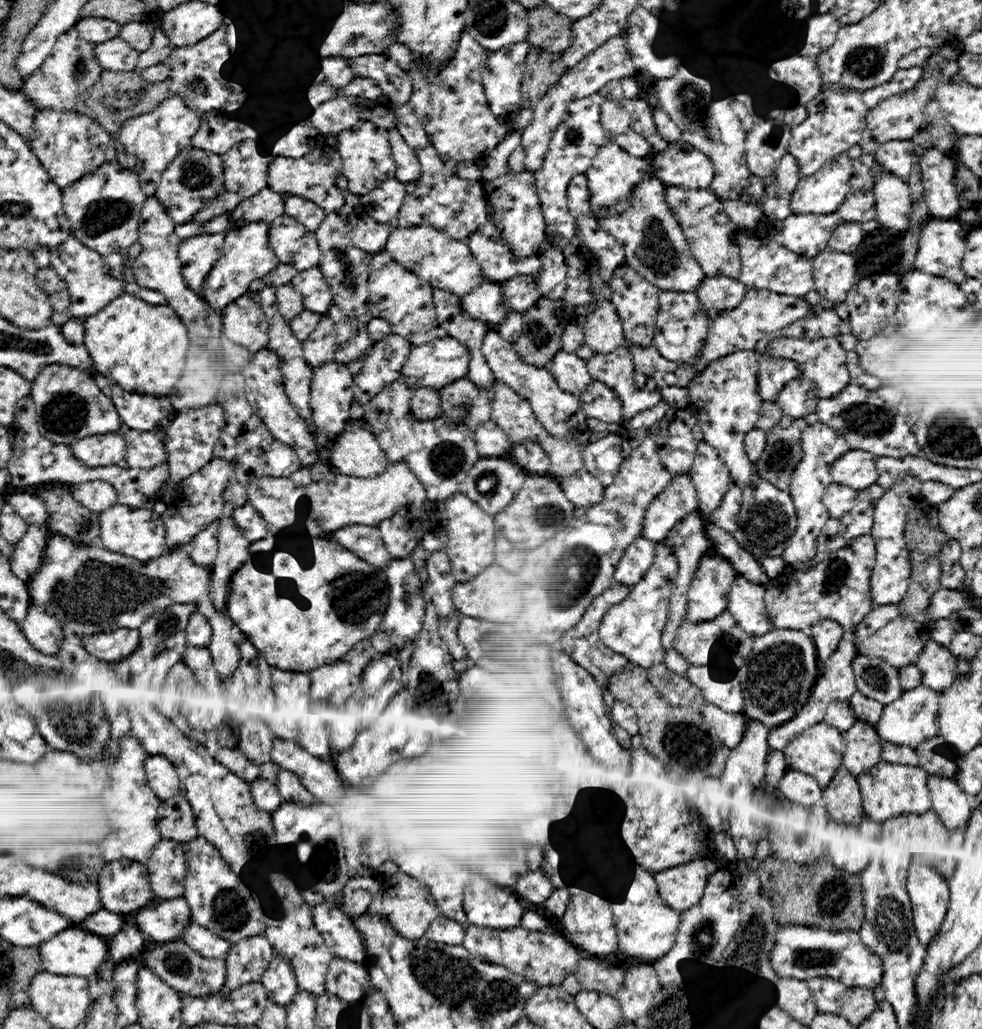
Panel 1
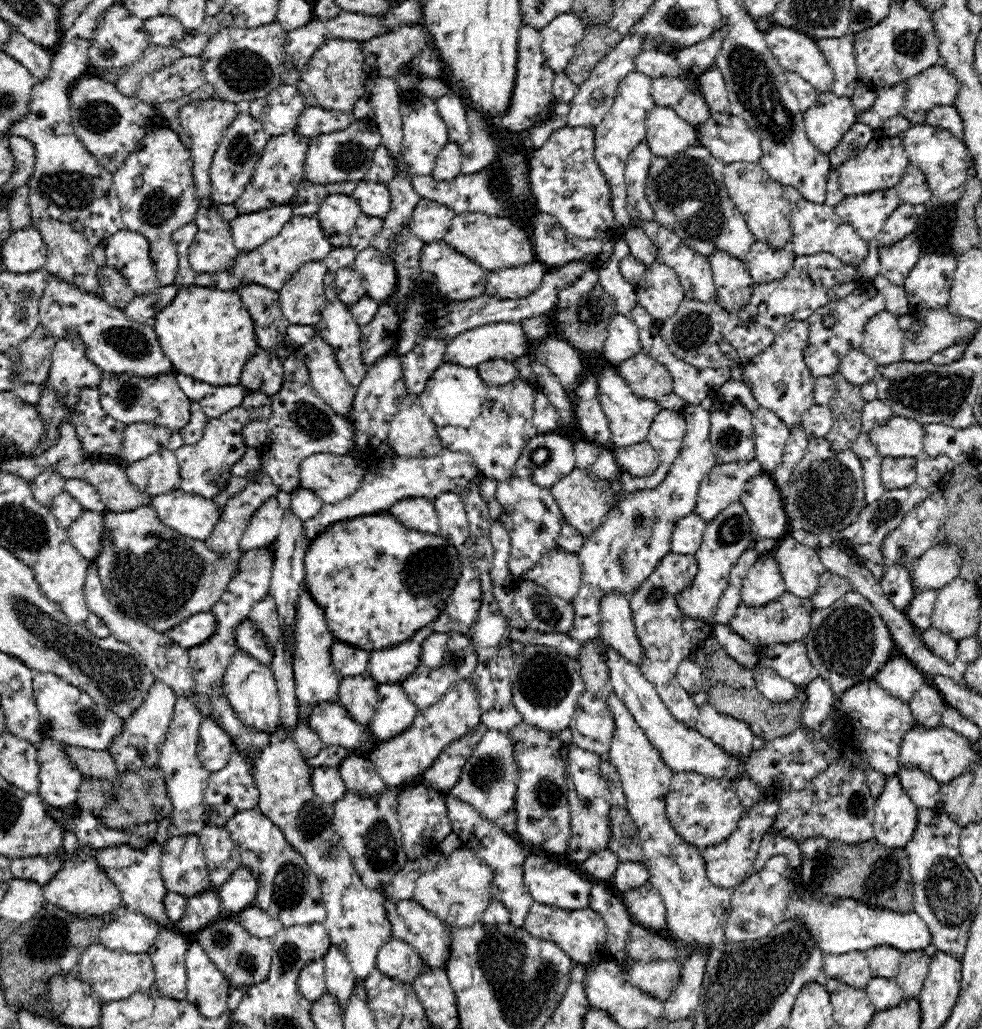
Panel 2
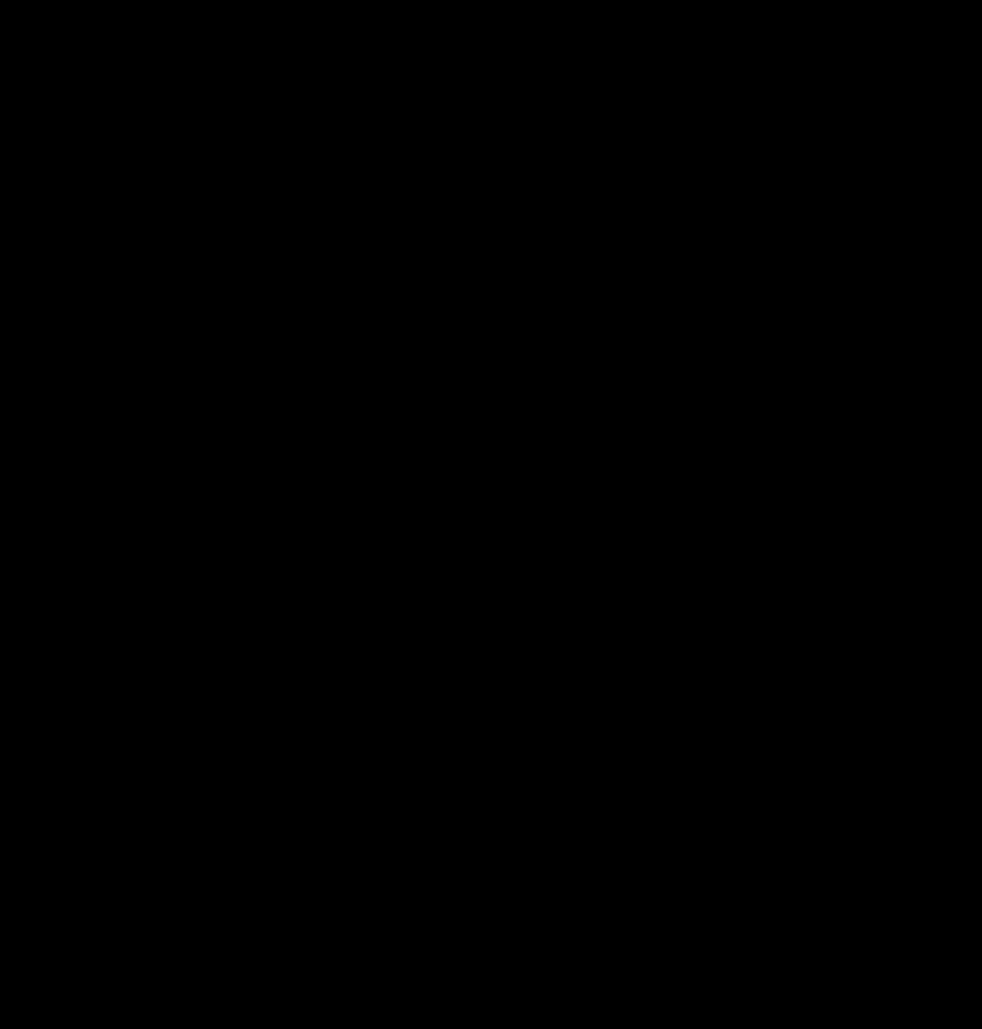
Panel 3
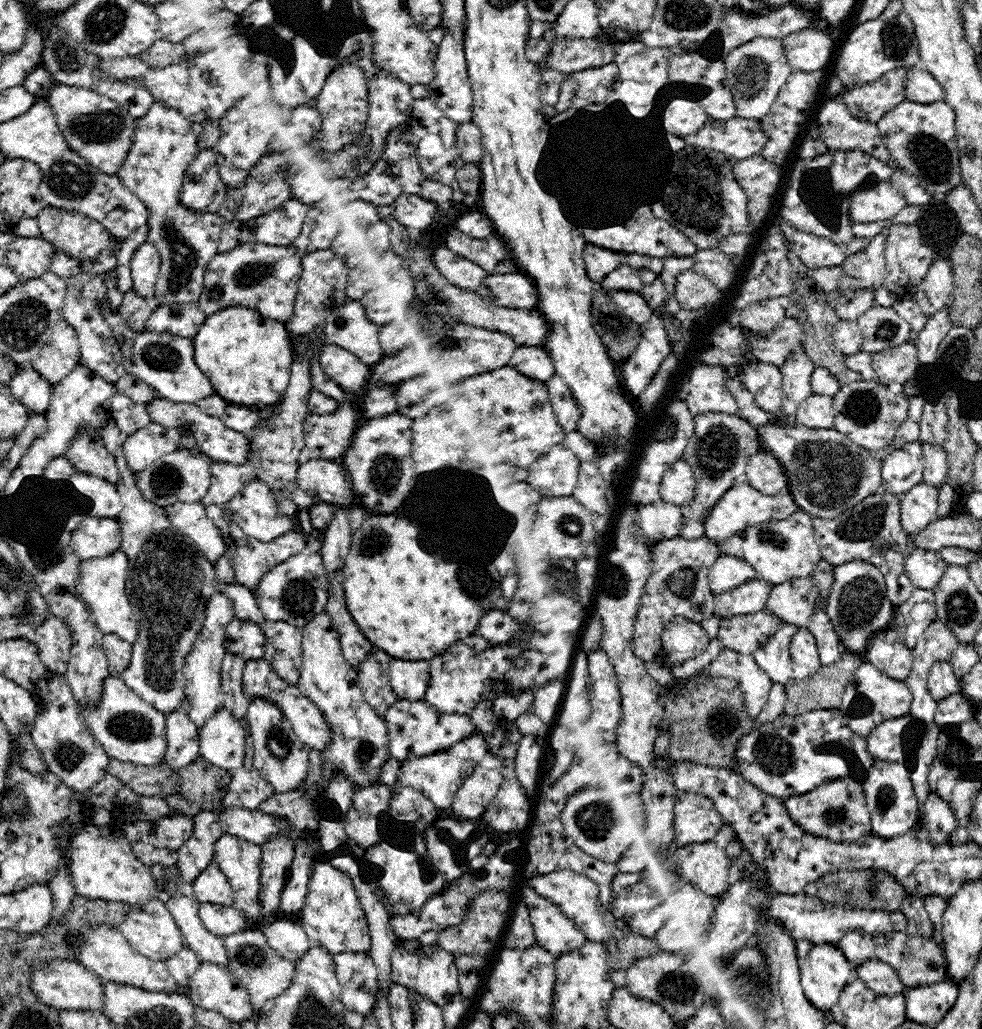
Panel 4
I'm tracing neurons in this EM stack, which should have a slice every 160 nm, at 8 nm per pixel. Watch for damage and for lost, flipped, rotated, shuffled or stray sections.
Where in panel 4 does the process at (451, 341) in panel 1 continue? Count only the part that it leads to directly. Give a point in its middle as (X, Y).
(451, 355)

